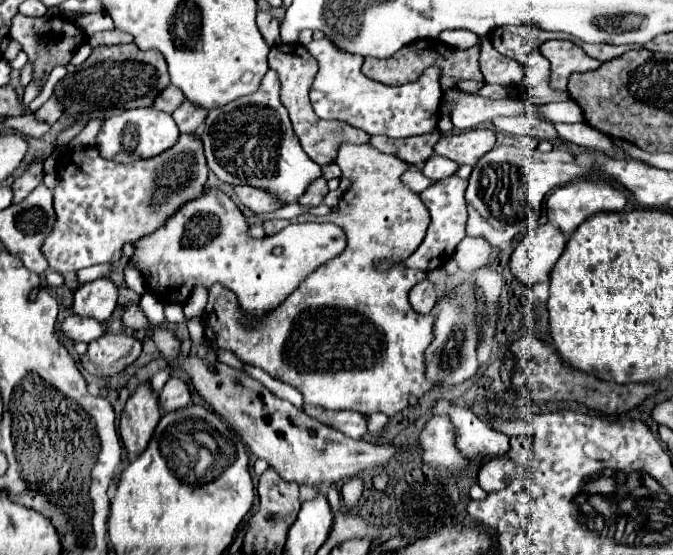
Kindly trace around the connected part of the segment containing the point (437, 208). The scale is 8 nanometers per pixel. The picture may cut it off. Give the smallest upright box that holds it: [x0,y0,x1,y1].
[400,174,468,270]

